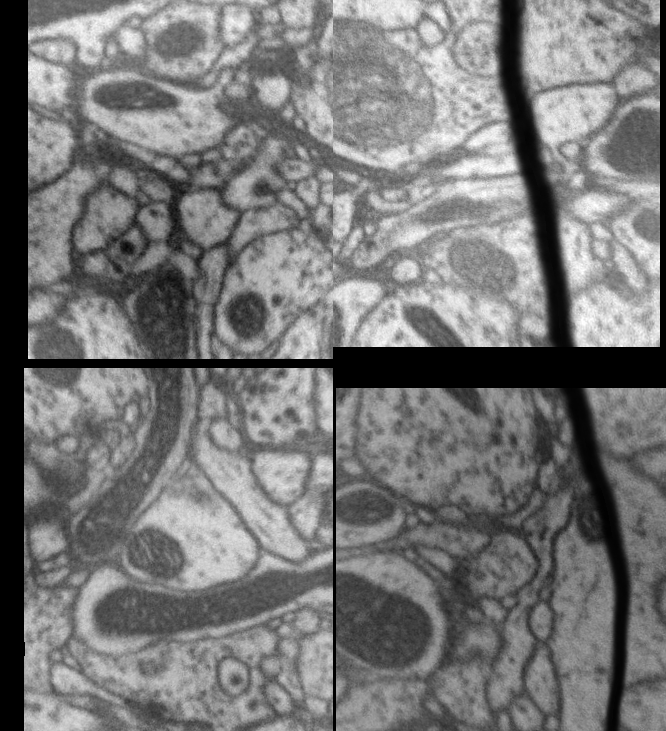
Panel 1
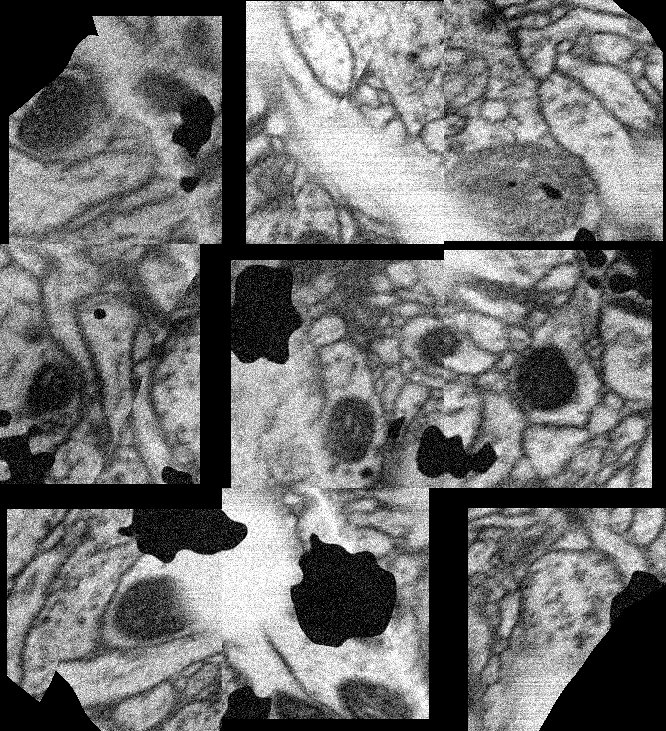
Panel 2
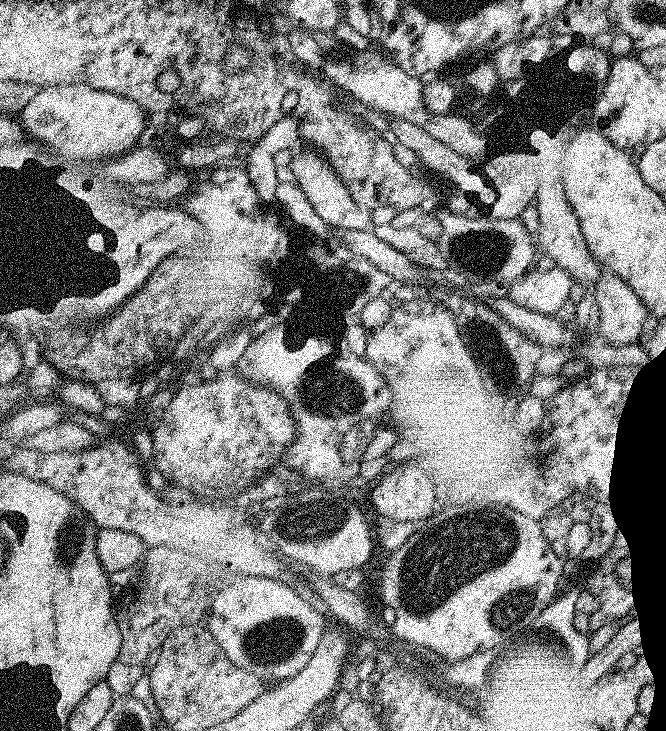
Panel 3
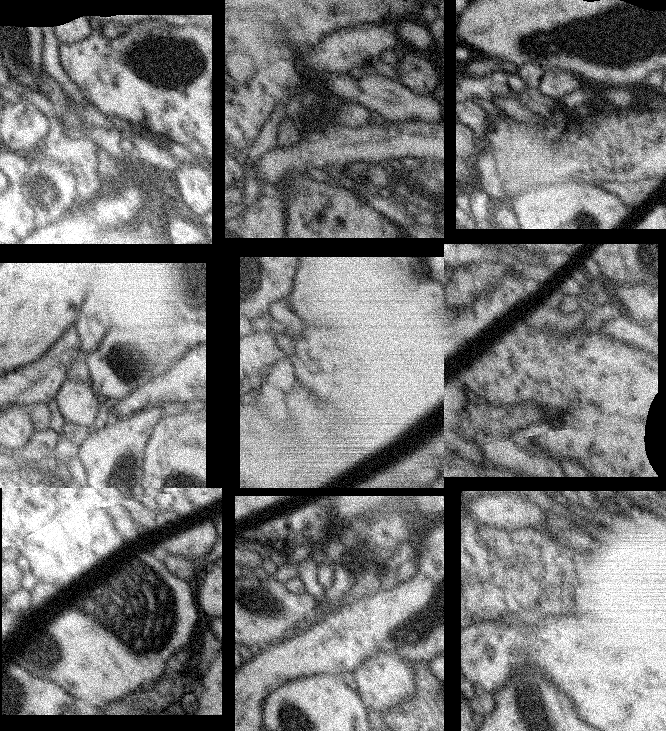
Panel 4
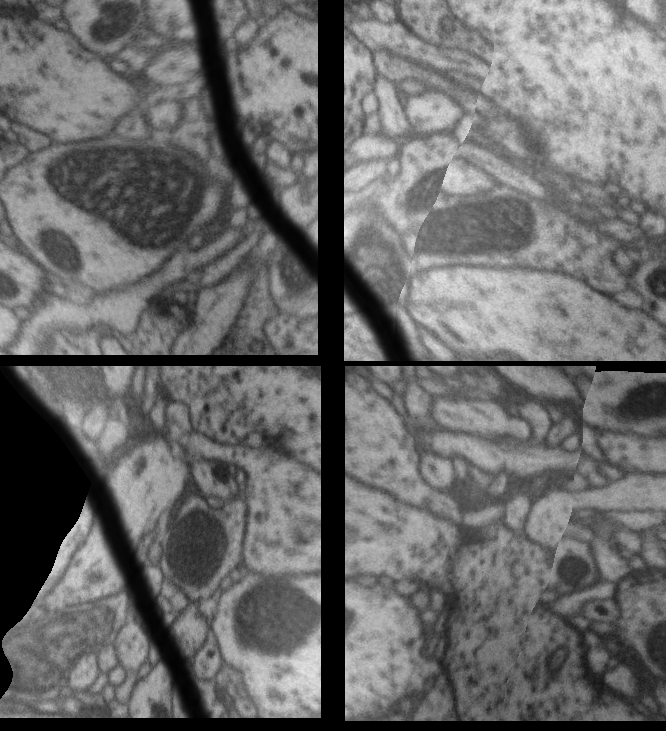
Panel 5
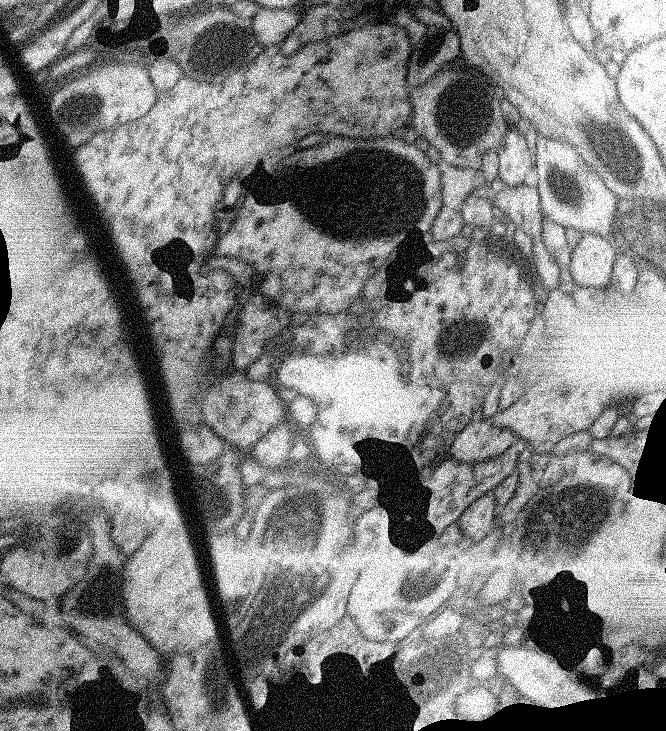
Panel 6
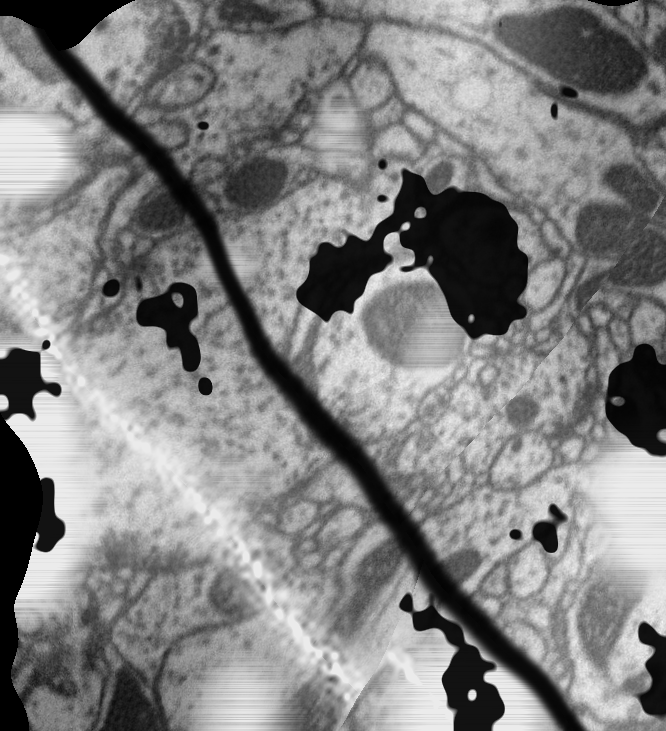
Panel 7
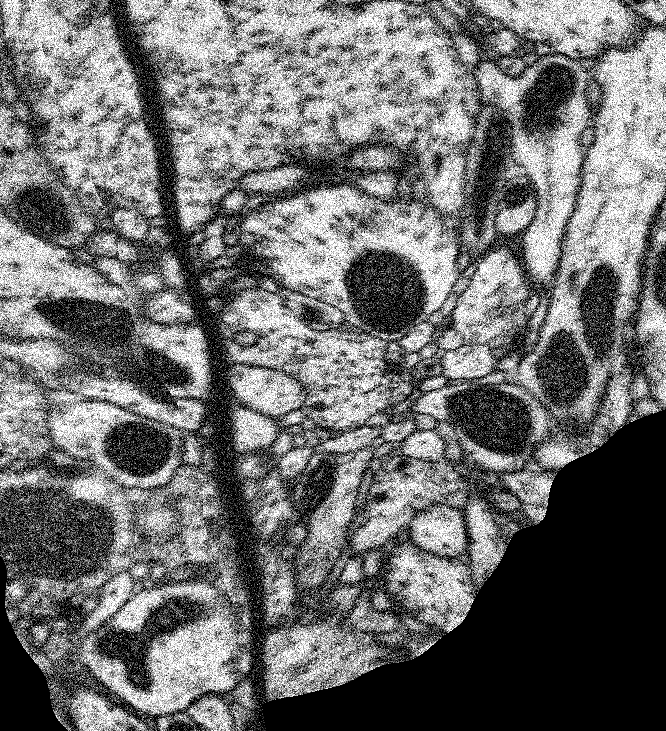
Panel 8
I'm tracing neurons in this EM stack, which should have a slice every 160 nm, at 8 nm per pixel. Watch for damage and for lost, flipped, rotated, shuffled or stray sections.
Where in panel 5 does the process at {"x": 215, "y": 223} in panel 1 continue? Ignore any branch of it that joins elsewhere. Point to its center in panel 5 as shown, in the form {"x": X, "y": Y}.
{"x": 131, "y": 648}

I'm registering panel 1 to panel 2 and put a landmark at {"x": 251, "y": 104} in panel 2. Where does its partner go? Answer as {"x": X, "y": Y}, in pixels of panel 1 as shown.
{"x": 573, "y": 196}

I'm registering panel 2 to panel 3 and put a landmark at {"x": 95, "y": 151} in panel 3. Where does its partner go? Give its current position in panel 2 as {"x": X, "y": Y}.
{"x": 326, "y": 90}

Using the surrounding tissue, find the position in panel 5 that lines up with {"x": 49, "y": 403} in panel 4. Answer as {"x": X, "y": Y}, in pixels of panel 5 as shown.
{"x": 118, "y": 639}

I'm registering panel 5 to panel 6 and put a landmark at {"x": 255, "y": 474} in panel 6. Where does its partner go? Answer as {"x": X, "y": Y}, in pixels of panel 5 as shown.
{"x": 403, "y": 162}

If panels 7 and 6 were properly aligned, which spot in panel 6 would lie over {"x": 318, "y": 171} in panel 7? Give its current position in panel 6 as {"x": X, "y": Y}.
{"x": 285, "y": 40}

